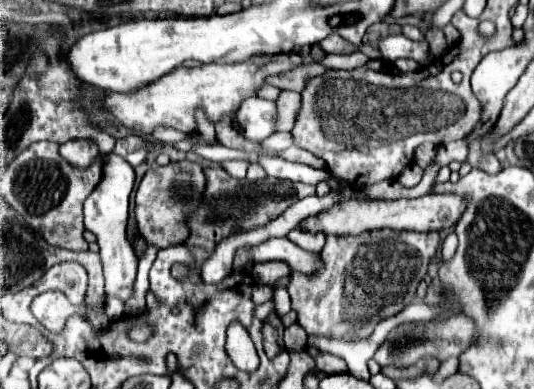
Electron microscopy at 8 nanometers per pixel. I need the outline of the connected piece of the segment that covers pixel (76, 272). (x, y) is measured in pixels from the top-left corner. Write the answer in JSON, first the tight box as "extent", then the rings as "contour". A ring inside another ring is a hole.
{"extent":[59,263,87,305],"contour":[[[59,263],[59,289],[73,305],[79,305],[87,291],[87,273],[79,263]]]}

